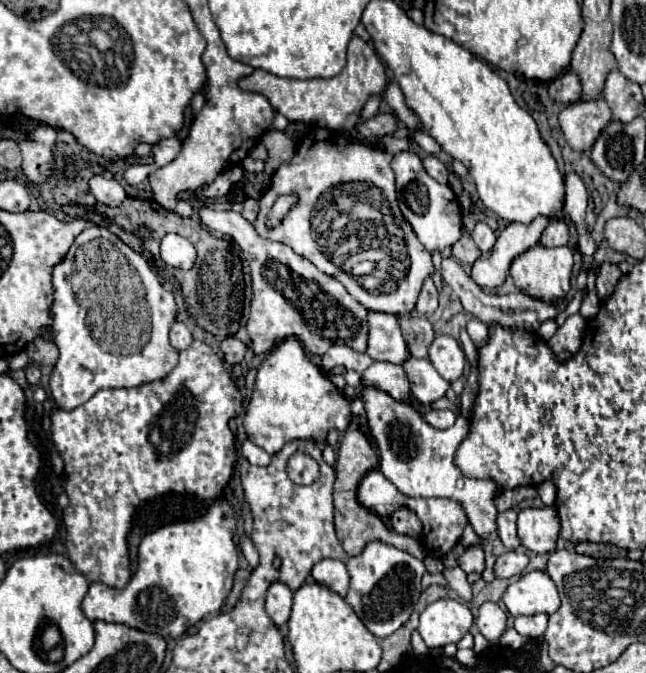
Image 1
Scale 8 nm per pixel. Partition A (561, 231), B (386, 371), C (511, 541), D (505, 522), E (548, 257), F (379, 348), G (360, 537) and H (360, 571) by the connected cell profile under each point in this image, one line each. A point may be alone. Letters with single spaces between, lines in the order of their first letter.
A
B
C D
E
F
G
H

